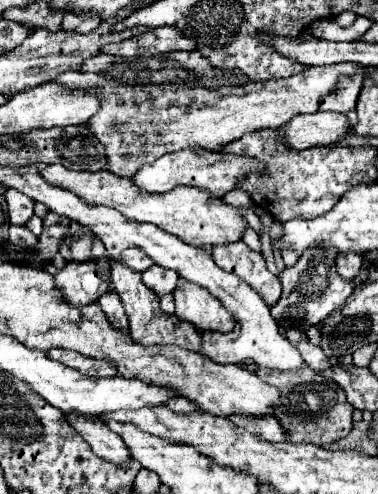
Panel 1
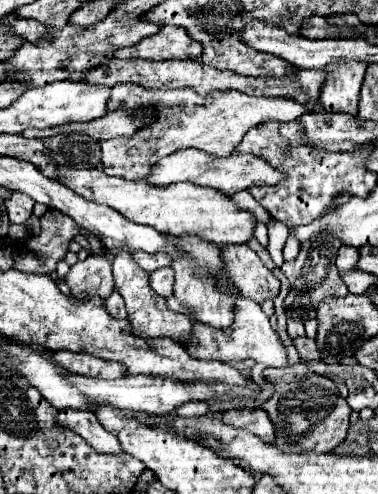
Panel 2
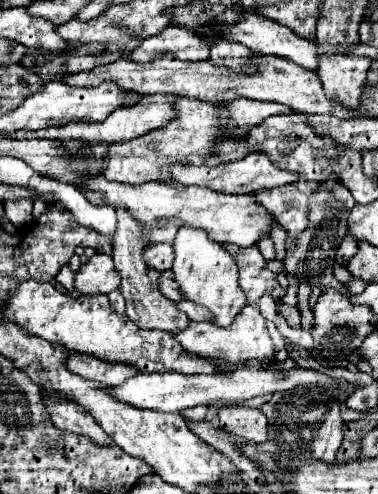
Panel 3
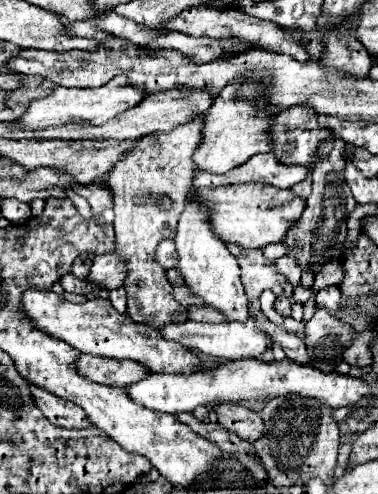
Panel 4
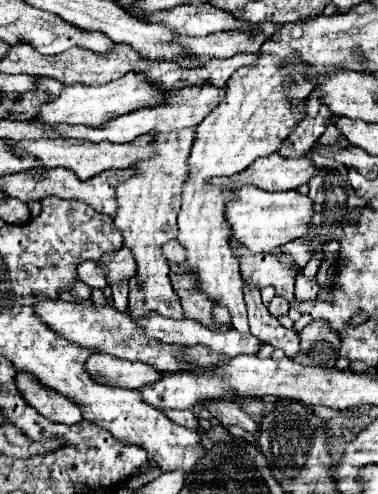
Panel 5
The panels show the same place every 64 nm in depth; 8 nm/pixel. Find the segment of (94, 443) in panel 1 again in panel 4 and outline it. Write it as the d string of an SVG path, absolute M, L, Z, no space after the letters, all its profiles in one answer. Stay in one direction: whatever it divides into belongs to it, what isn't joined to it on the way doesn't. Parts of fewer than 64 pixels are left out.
M34 388L34 400L38 408L44 412L44 416L60 428L74 428L74 430L84 430L84 428L94 428L94 424L88 420L82 408L76 408L76 404L70 404L68 400L62 400L46 390Z

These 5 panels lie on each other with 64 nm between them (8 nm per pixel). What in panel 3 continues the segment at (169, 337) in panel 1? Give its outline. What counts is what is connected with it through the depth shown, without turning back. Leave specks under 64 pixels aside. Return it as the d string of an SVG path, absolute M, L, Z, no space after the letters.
M118 208L116 212L118 212L118 220L120 220L120 232L116 232L116 244L114 244L112 258L114 258L116 272L122 278L120 290L122 290L122 296L126 298L126 316L136 326L142 326L148 330L162 330L162 332L170 332L170 334L182 332L190 324L188 316L184 312L178 312L174 308L174 302L164 298L158 292L158 288L156 288L158 272L152 272L152 268L148 268L144 264L144 258L142 258L144 248L140 248L140 244L136 244L136 228L148 228L148 226L136 224L132 220L132 216L128 216L128 212L124 212L122 208Z

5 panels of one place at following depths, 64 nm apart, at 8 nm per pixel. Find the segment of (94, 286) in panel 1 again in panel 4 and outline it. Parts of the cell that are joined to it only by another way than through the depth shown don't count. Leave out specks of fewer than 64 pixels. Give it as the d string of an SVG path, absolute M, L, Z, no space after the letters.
M100 254L92 260L90 274L86 278L88 284L96 284L96 288L114 290L124 282L124 264L116 260L116 254Z

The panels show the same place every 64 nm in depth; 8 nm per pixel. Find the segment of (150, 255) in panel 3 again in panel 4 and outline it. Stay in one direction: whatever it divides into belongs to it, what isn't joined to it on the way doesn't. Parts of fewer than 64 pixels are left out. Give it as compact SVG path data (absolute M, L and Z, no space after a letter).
M164 240L162 244L158 244L158 248L156 248L156 252L154 252L154 260L156 260L162 268L166 268L166 270L174 268L174 266L176 266L174 240Z

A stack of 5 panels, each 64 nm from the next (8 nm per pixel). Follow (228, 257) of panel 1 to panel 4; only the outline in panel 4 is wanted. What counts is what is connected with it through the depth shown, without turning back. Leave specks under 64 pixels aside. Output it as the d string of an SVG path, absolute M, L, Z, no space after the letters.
M228 244L228 250L236 256L242 270L242 284L248 300L258 298L264 290L272 290L276 298L288 298L292 286L276 272L274 264L268 262L260 250L244 250L236 244Z

